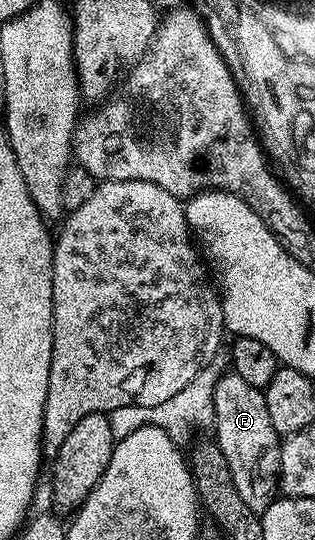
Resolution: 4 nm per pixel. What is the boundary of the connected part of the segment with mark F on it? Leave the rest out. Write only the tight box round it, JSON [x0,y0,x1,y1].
[213,372,280,515]

